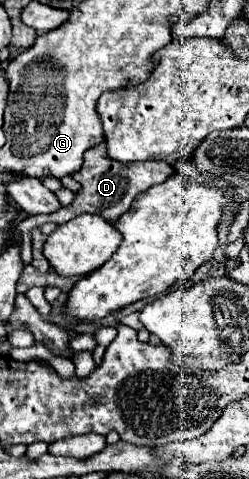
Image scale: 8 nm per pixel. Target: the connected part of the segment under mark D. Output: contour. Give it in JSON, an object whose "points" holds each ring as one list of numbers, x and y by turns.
{"points":[[105,141,87,149,85,157,83,157,83,165,79,171,75,171,71,177,81,185,81,189,75,193,75,199,71,205,61,207,57,213,40,214,30,216,22,224,19,225,19,232,23,241,21,250,21,259,25,265,30,264,33,259,32,253,32,237,31,231,35,227,41,227,44,223,67,223,69,219,81,215,81,213,99,213,109,221,117,221,123,213,129,211,133,199,141,193,147,191,151,185,163,183,167,177,171,177,175,173,173,165,165,163,165,161,135,161,135,163,121,163,115,161,107,155,107,145]]}

